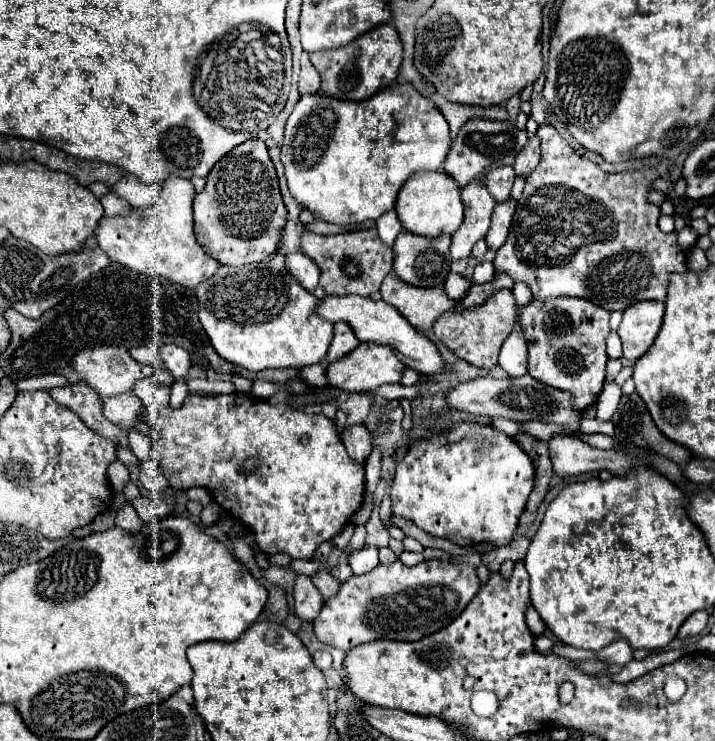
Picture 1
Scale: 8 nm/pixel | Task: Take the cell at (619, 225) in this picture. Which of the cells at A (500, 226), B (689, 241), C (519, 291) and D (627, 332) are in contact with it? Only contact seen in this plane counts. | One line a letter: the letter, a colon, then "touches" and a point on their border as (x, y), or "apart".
A: touches (509, 228)
B: touches (680, 243)
C: touches (528, 286)
D: touches (642, 300)

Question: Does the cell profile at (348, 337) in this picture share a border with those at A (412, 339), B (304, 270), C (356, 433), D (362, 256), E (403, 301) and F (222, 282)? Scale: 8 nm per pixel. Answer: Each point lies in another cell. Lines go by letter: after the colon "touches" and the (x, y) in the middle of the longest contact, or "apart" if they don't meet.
A: touches (350, 328)
B: apart
C: apart
D: apart
E: apart
F: touches (330, 341)

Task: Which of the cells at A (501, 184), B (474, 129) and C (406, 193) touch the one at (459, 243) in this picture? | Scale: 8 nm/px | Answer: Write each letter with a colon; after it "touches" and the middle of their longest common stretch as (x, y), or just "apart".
A: touches (488, 189)
B: touches (470, 181)
C: touches (463, 212)

